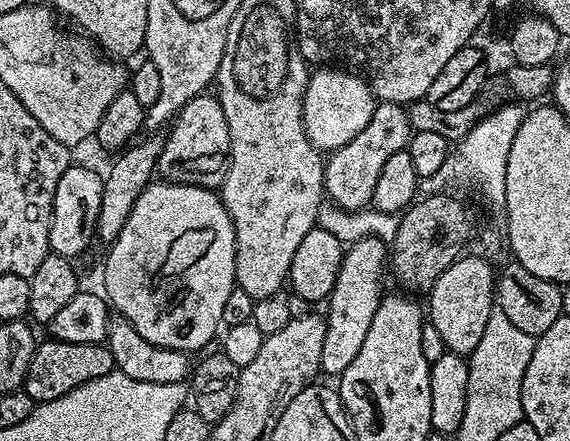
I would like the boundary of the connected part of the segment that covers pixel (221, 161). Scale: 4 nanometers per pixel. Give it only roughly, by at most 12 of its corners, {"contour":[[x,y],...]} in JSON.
{"contour":[[218,96],[189,99],[166,134],[164,182],[222,186],[231,162]]}

